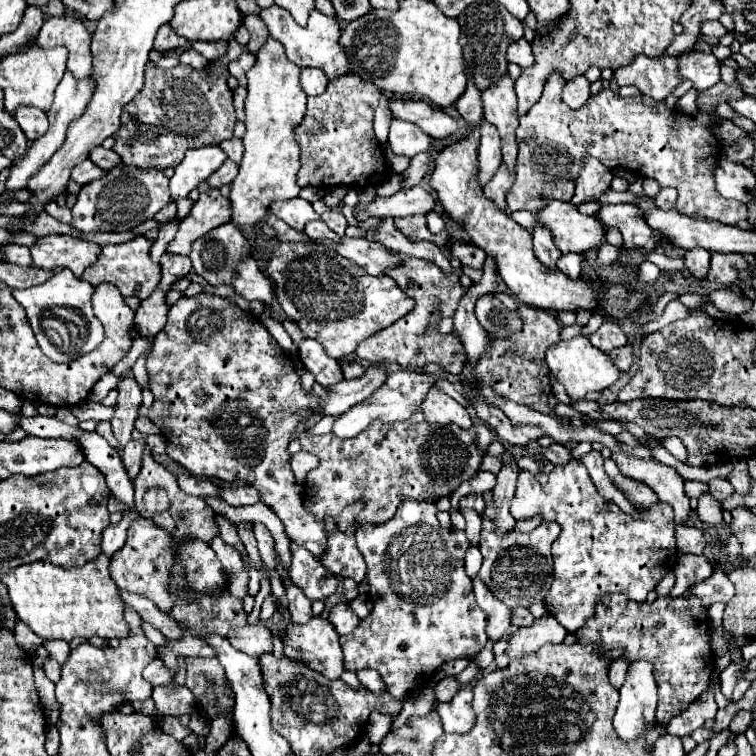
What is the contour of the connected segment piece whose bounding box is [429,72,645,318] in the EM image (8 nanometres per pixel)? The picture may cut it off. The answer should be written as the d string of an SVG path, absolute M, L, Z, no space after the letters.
M467 72L467 78L469 78L467 88L459 96L455 106L457 106L459 114L471 126L471 136L457 142L457 144L451 144L443 152L439 152L439 156L435 160L435 170L433 170L433 176L429 182L431 188L437 192L437 198L443 206L443 210L465 228L473 246L481 248L483 252L487 252L489 258L495 260L497 274L503 278L507 288L523 304L543 308L543 310L553 310L553 312L561 312L561 310L577 312L583 308L593 310L595 306L599 306L599 308L603 308L605 314L609 314L613 318L619 318L625 314L637 318L637 312L639 312L641 304L645 302L645 296L641 292L627 292L621 286L613 286L613 288L605 288L601 302L595 302L591 282L583 282L581 278L571 280L559 270L553 272L553 270L545 270L545 266L539 266L539 260L535 258L533 248L531 248L531 234L523 226L519 226L507 212L503 212L499 206L495 206L495 202L485 198L485 194L477 182L477 174L479 174L477 144L479 144L479 122L483 120L483 110L479 106L479 90L477 90L473 76L469 72Z

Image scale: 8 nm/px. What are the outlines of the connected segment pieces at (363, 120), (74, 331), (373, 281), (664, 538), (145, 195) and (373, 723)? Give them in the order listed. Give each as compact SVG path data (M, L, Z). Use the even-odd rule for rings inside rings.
M353 74L331 80L321 96L307 98L307 112L297 128L297 144L301 148L301 168L297 184L303 186L379 186L387 178L387 160L373 134L373 110L381 90L363 82Z
M63 268L55 272L51 278L57 278L55 284L41 284L41 286L32 286L23 290L11 290L13 298L25 308L27 318L31 322L31 328L37 336L51 336L57 330L57 344L39 344L43 354L51 358L53 362L71 362L93 348L97 348L103 342L103 326L95 318L93 308L91 308L91 294L93 286L89 282L77 280L71 270Z
M281 242L275 250L271 260L267 262L267 276L275 284L275 296L285 314L299 324L303 334L307 338L317 340L325 352L331 358L343 358L347 354L353 354L357 344L365 340L367 336L391 326L397 322L399 316L405 316L415 302L395 284L389 276L371 276L363 268L355 266L351 260L335 254L333 250L327 250L325 246L311 246L311 244L299 244L299 242ZM321 264L327 266L325 274L321 274Z
M581 460L555 466L545 484L539 484L529 472L519 472L511 514L515 520L543 514L545 520L561 526L561 534L553 542L555 568L545 606L567 632L577 632L595 618L597 600L607 594L619 592L643 604L657 582L677 566L673 508L655 504L655 510L639 510L639 518L627 518L595 490Z
M119 164L103 178L81 186L79 198L71 208L71 226L79 232L123 232L133 230L141 222L153 218L165 204L171 202L169 178L157 168L137 168Z
M372 712L366 725L366 735L372 744L379 744L390 731L393 718L380 712Z

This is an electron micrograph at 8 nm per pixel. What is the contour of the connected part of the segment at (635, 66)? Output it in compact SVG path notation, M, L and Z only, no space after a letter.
M639 56L631 64L621 66L613 72L613 78L619 86L633 84L639 88L641 94L647 94L655 100L665 100L673 88L681 82L675 70L677 58L661 56L661 58L647 58Z

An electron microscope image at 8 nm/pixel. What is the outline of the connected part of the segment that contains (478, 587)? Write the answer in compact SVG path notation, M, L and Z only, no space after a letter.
M473 578L473 592L477 604L489 614L489 626L487 626L489 640L503 638L509 632L507 628L511 626L511 610L503 602L499 602L479 578Z

